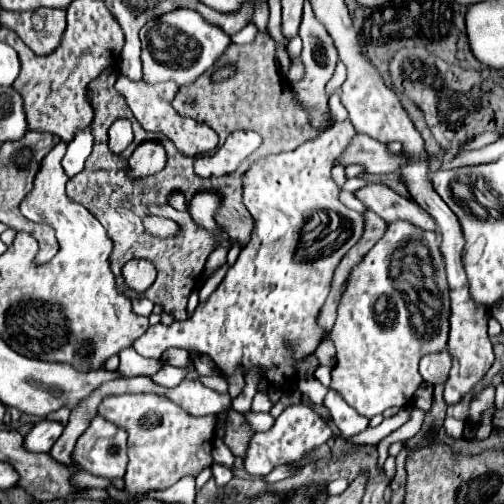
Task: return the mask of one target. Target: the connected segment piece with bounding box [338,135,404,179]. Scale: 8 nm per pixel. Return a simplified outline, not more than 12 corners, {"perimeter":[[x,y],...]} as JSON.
{"perimeter":[[356,135],[338,165],[358,165],[364,179],[396,171],[404,159],[384,143]]}

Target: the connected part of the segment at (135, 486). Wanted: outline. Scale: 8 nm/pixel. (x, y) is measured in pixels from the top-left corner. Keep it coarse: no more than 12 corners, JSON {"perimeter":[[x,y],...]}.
{"perimeter":[[150,393],[100,415],[128,433],[124,485],[166,489],[212,465],[214,415]]}

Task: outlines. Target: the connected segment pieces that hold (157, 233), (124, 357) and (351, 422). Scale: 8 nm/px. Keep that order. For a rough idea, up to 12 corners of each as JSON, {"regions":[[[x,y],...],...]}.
{"regions":[[[156,215],[144,217],[144,229],[158,239],[174,239],[178,223]],[[120,351],[120,375],[154,375],[164,361]],[[328,389],[324,405],[342,437],[354,437],[368,429],[370,419],[358,415]]]}

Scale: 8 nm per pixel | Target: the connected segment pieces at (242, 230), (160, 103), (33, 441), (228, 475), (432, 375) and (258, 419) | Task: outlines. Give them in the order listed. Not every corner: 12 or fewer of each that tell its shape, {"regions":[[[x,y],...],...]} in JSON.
{"regions":[[[230,173],[216,223],[246,245],[254,221],[242,205],[240,177]],[[118,77],[134,117],[146,131],[174,141],[198,157],[218,145],[218,135],[172,101],[176,83],[146,85]],[[42,419],[26,437],[28,451],[50,451],[62,435],[60,421]],[[212,465],[212,475],[220,487],[232,479],[232,471],[224,465]],[[446,351],[424,355],[420,375],[436,385],[448,379],[452,359]],[[244,411],[246,419],[254,431],[264,431],[274,423],[270,413]]]}

